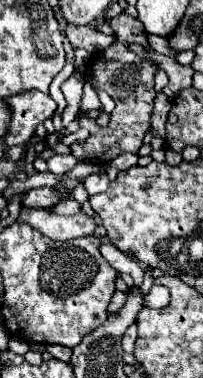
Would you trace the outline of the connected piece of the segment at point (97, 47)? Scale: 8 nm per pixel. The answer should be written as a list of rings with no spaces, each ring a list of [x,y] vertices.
[[[66,25],[66,39],[72,43],[72,47],[82,47],[90,53],[104,51],[104,47],[112,43],[112,37],[102,35],[88,25]]]

